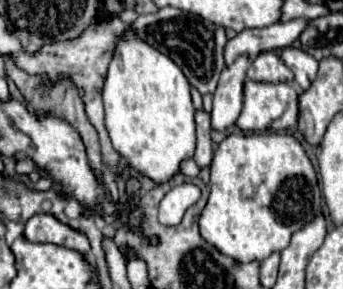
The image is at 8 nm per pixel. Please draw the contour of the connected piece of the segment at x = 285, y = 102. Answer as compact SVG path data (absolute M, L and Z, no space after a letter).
M246 80L244 84L244 106L242 114L238 118L238 128L244 132L278 132L278 130L288 130L296 128L298 124L298 90L292 84L260 84Z

